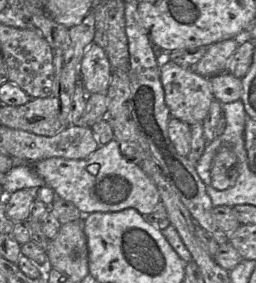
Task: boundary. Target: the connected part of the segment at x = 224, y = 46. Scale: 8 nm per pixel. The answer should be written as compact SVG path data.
M235 38L216 42L208 46L204 56L191 67L197 74L210 78L226 73L229 59L234 54L239 43Z

